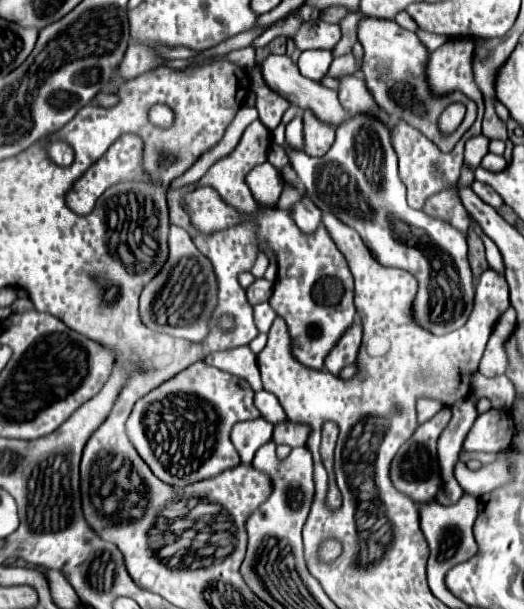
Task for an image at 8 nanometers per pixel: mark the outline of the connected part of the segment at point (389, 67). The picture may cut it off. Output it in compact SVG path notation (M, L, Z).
M363 16L357 26L359 42L363 44L365 56L363 56L363 78L367 82L367 88L371 90L377 106L389 114L391 120L405 120L411 122L419 132L423 132L441 152L451 152L453 146L459 142L459 138L465 134L469 126L461 124L453 134L443 136L437 130L437 118L439 114L453 102L461 102L465 98L463 94L449 94L447 98L431 98L431 92L425 88L423 78L423 62L427 62L427 50L419 42L417 34L411 34L409 30L399 28L393 20L379 20Z

